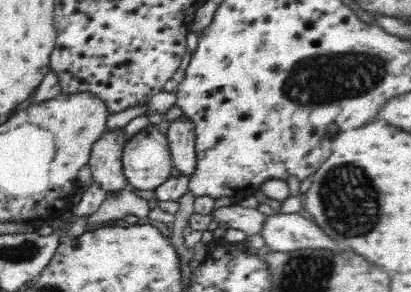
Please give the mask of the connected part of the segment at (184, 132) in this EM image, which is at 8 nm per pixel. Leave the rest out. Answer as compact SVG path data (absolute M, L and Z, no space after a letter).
M180 117L169 123L166 133L173 167L189 177L196 171L195 126L187 117Z

